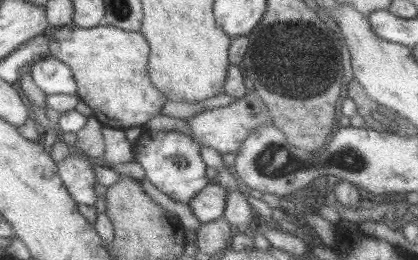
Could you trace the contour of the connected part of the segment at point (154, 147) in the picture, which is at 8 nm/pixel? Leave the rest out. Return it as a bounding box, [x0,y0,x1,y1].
[132,130,209,203]

